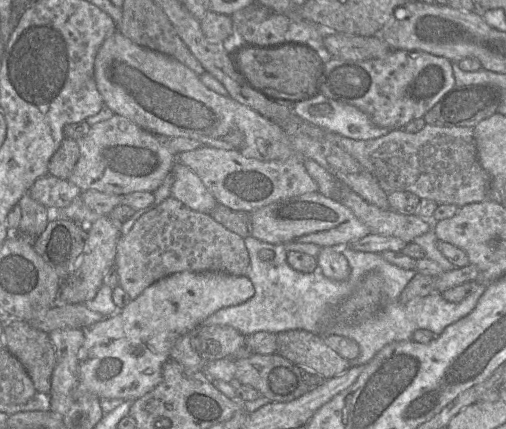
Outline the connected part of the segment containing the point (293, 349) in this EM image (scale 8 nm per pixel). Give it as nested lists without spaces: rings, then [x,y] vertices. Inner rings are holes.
[[[289,330],[276,335],[277,353],[294,365],[303,365],[305,368],[319,374],[324,380],[344,373],[352,364],[351,361],[343,358],[329,347],[321,335],[305,330]]]

